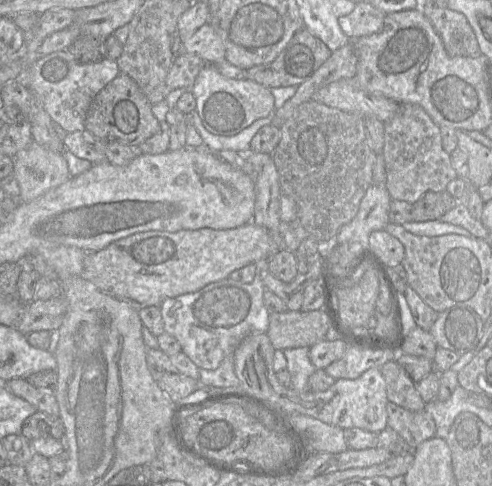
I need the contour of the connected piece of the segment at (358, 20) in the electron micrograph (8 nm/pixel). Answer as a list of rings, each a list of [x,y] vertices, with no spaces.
[[[362,1],[350,14],[341,16],[338,22],[343,33],[352,40],[379,32],[385,15],[369,2]]]

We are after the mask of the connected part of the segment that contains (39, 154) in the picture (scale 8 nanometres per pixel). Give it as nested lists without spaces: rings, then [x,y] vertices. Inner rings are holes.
[[[33,143],[14,157],[22,203],[31,202],[71,178],[64,153]]]

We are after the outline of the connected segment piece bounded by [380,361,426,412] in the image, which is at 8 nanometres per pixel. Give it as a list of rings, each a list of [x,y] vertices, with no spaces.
[[[389,361],[380,368],[386,383],[388,401],[413,412],[425,410],[426,403],[414,388],[414,382],[396,361]]]

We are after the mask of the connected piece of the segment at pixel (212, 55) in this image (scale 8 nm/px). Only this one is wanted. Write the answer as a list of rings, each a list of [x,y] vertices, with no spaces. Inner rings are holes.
[[[205,23],[187,40],[182,40],[183,52],[198,56],[207,64],[225,60],[225,48],[212,26]]]

